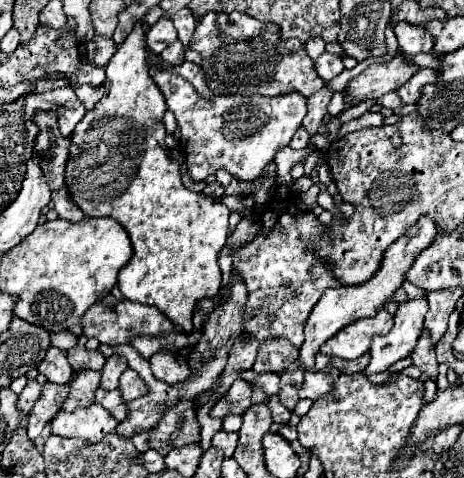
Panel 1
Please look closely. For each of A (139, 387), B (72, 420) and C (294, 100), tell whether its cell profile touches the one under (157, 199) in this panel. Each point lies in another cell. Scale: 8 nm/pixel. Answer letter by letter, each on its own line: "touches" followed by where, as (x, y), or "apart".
A: apart
B: apart
C: touches (158, 87)

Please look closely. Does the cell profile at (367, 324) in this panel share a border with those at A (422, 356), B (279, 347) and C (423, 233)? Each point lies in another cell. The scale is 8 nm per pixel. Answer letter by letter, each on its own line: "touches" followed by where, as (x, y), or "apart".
A: apart
B: apart
C: touches (347, 324)

